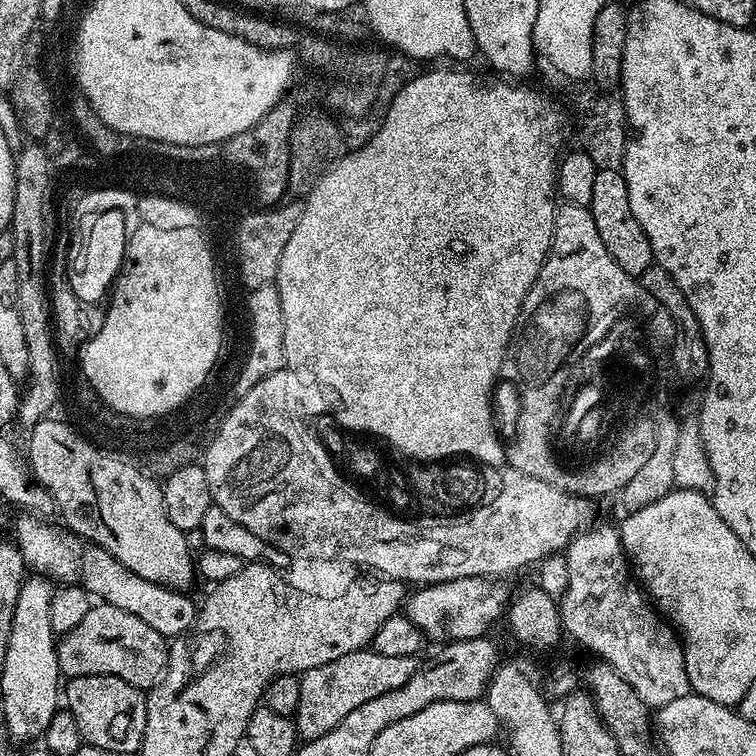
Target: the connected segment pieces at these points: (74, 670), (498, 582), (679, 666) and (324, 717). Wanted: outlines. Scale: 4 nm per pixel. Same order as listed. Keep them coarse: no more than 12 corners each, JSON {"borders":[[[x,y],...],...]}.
{"borders":[[[100,602],[59,637],[65,677],[117,676],[141,690],[169,641]],[[454,578],[407,597],[406,615],[437,645],[487,633],[505,615],[500,578]],[[608,524],[572,537],[563,631],[649,709],[689,695],[684,645]],[[342,654],[300,676],[304,742],[406,686],[416,656]]]}

